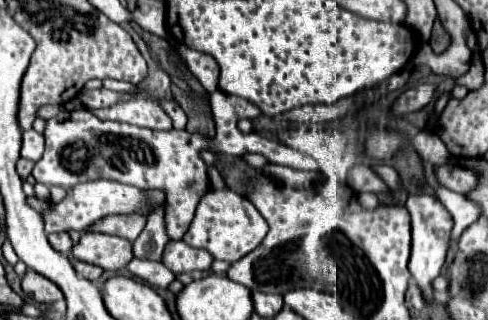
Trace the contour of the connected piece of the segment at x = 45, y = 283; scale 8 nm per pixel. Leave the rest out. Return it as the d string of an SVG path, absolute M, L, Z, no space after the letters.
M31 269L25 273L21 287L23 287L25 295L37 303L55 303L55 301L63 299L63 291L53 281L45 279L43 275L39 275L37 271L31 271Z

